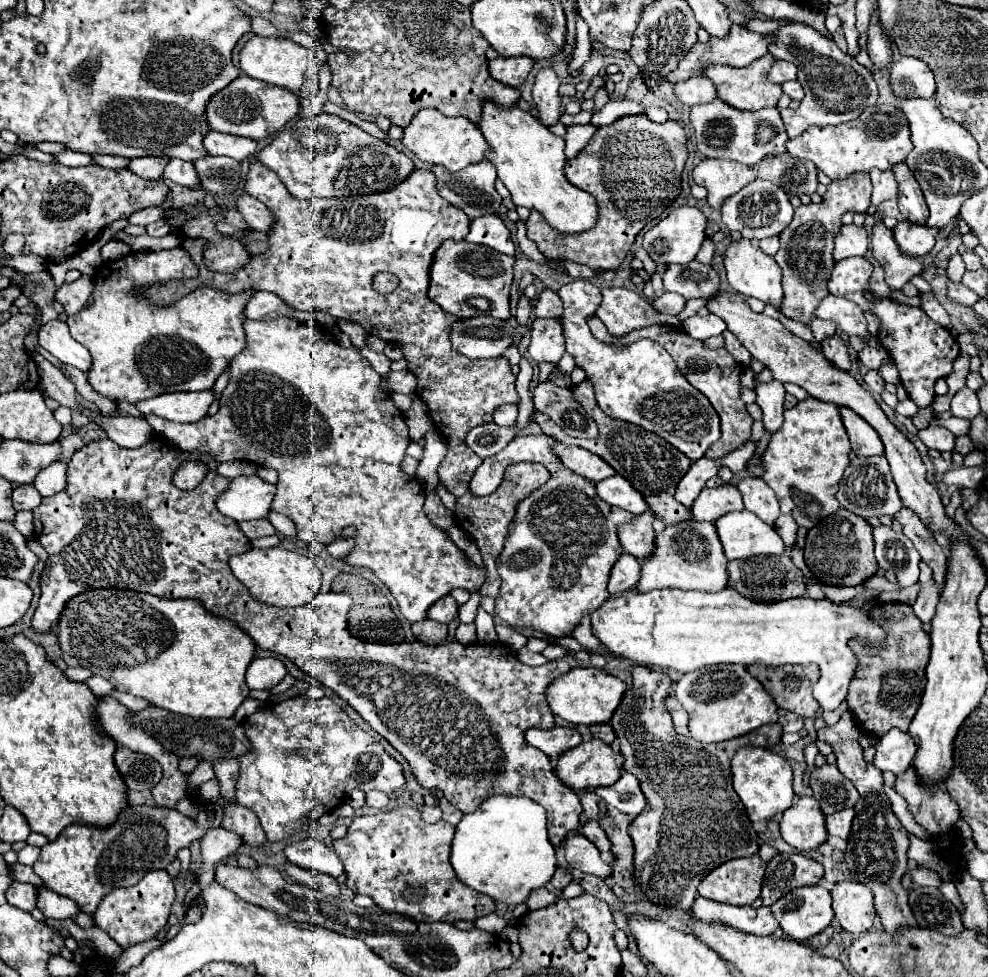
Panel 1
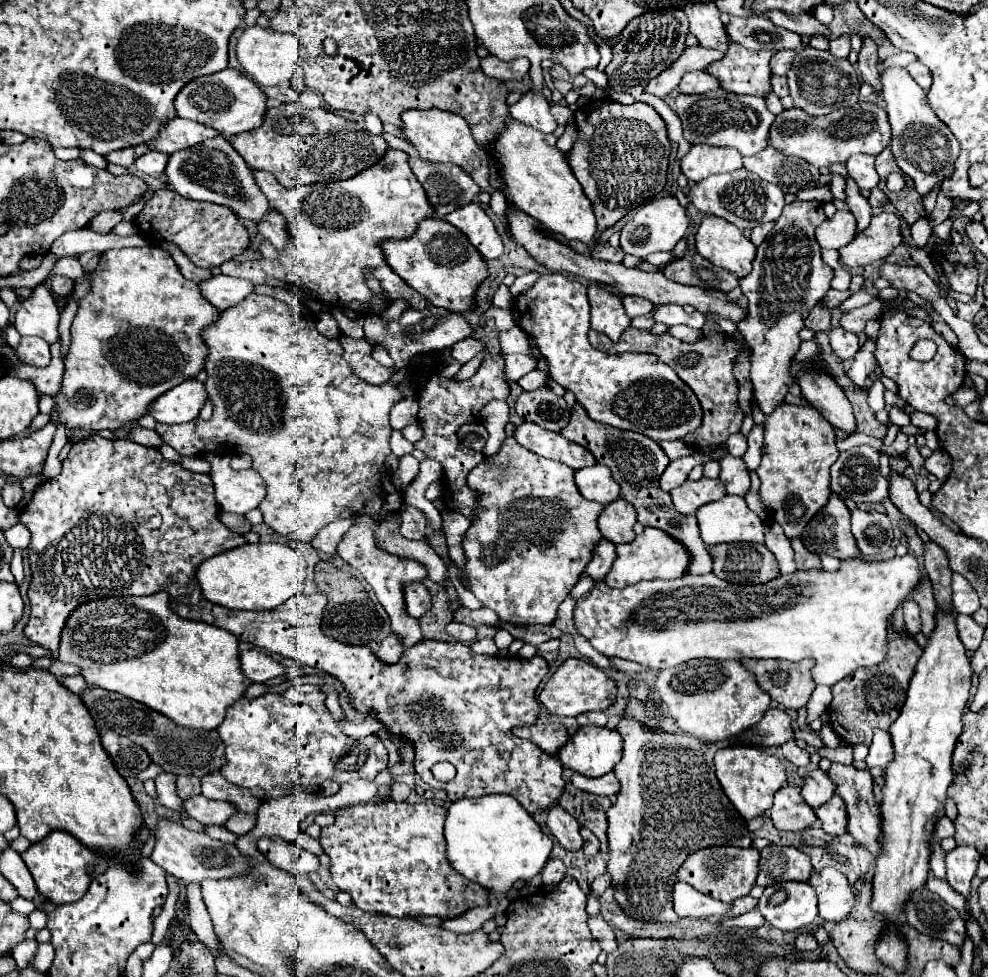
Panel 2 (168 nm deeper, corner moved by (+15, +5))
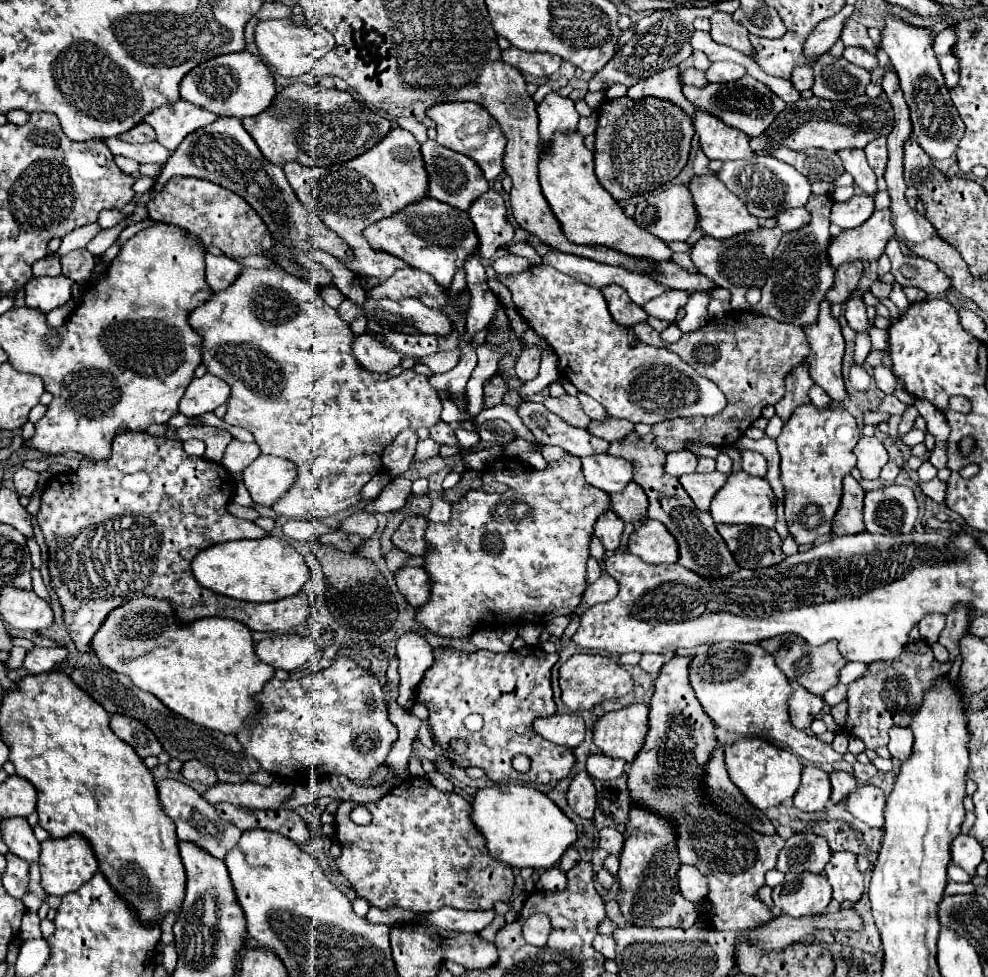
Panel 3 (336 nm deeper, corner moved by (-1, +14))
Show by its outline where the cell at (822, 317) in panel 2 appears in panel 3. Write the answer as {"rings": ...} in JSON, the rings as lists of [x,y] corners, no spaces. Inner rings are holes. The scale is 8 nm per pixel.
{"rings":[[[846,262],[842,266],[836,268],[836,276],[834,276],[834,284],[828,290],[826,298],[830,304],[844,304],[848,300],[848,296],[854,292],[854,288],[858,286],[860,278],[862,278],[862,262]]]}

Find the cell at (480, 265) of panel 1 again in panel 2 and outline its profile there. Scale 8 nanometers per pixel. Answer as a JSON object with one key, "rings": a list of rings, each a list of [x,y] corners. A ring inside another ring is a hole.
{"rings":[[[438,217],[424,219],[414,239],[384,243],[384,253],[388,265],[412,289],[424,295],[430,305],[444,307],[448,311],[472,311],[476,291],[488,277],[488,263],[476,251],[476,247],[472,247],[468,237],[460,229]]]}

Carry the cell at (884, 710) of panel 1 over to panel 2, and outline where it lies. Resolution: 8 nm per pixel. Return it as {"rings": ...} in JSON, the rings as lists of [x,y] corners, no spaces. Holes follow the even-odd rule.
{"rings":[[[890,629],[886,659],[874,667],[856,669],[846,679],[842,679],[842,683],[836,683],[836,687],[832,687],[834,699],[832,705],[828,707],[828,717],[832,729],[840,735],[842,741],[846,741],[848,745],[854,743],[870,745],[874,729],[888,731],[888,727],[896,721],[904,705],[906,689],[920,655],[922,655],[922,647],[908,631]]]}

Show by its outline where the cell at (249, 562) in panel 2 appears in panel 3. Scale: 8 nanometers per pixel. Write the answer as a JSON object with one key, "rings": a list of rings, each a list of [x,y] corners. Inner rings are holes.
{"rings":[[[266,536],[258,540],[234,540],[214,544],[192,560],[192,574],[198,584],[228,598],[246,602],[274,602],[294,596],[310,578],[310,570],[302,558],[284,538]]]}

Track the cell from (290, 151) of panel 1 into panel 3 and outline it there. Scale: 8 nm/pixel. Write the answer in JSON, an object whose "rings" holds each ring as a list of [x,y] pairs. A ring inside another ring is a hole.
{"rings":[[[290,84],[278,90],[268,110],[264,110],[258,116],[242,118],[242,124],[246,132],[256,140],[264,158],[280,166],[292,160],[304,166],[330,166],[336,162],[346,162],[362,154],[362,150],[370,150],[374,142],[384,138],[384,134],[388,134],[388,128],[392,128],[384,116],[376,114],[366,104],[356,102],[348,92],[342,92],[336,88],[322,88],[316,84]]]}

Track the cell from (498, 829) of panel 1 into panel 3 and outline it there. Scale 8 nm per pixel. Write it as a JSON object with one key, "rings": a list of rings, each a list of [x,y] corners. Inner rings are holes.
{"rings":[[[516,782],[478,790],[472,802],[472,822],[484,834],[490,854],[512,868],[548,870],[576,842],[576,824],[546,794]]]}

